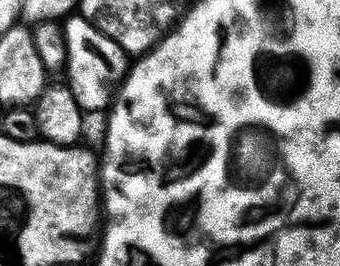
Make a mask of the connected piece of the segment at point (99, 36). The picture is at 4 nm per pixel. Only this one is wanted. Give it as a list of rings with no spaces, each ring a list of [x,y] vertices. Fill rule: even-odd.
[[[82,17],[69,18],[66,27],[71,32],[64,41],[64,47],[68,51],[66,85],[74,93],[74,101],[78,101],[81,111],[107,112],[114,102],[118,88],[123,84],[130,70],[129,56],[125,55],[118,44],[110,41],[110,37],[96,30],[90,21]]]

